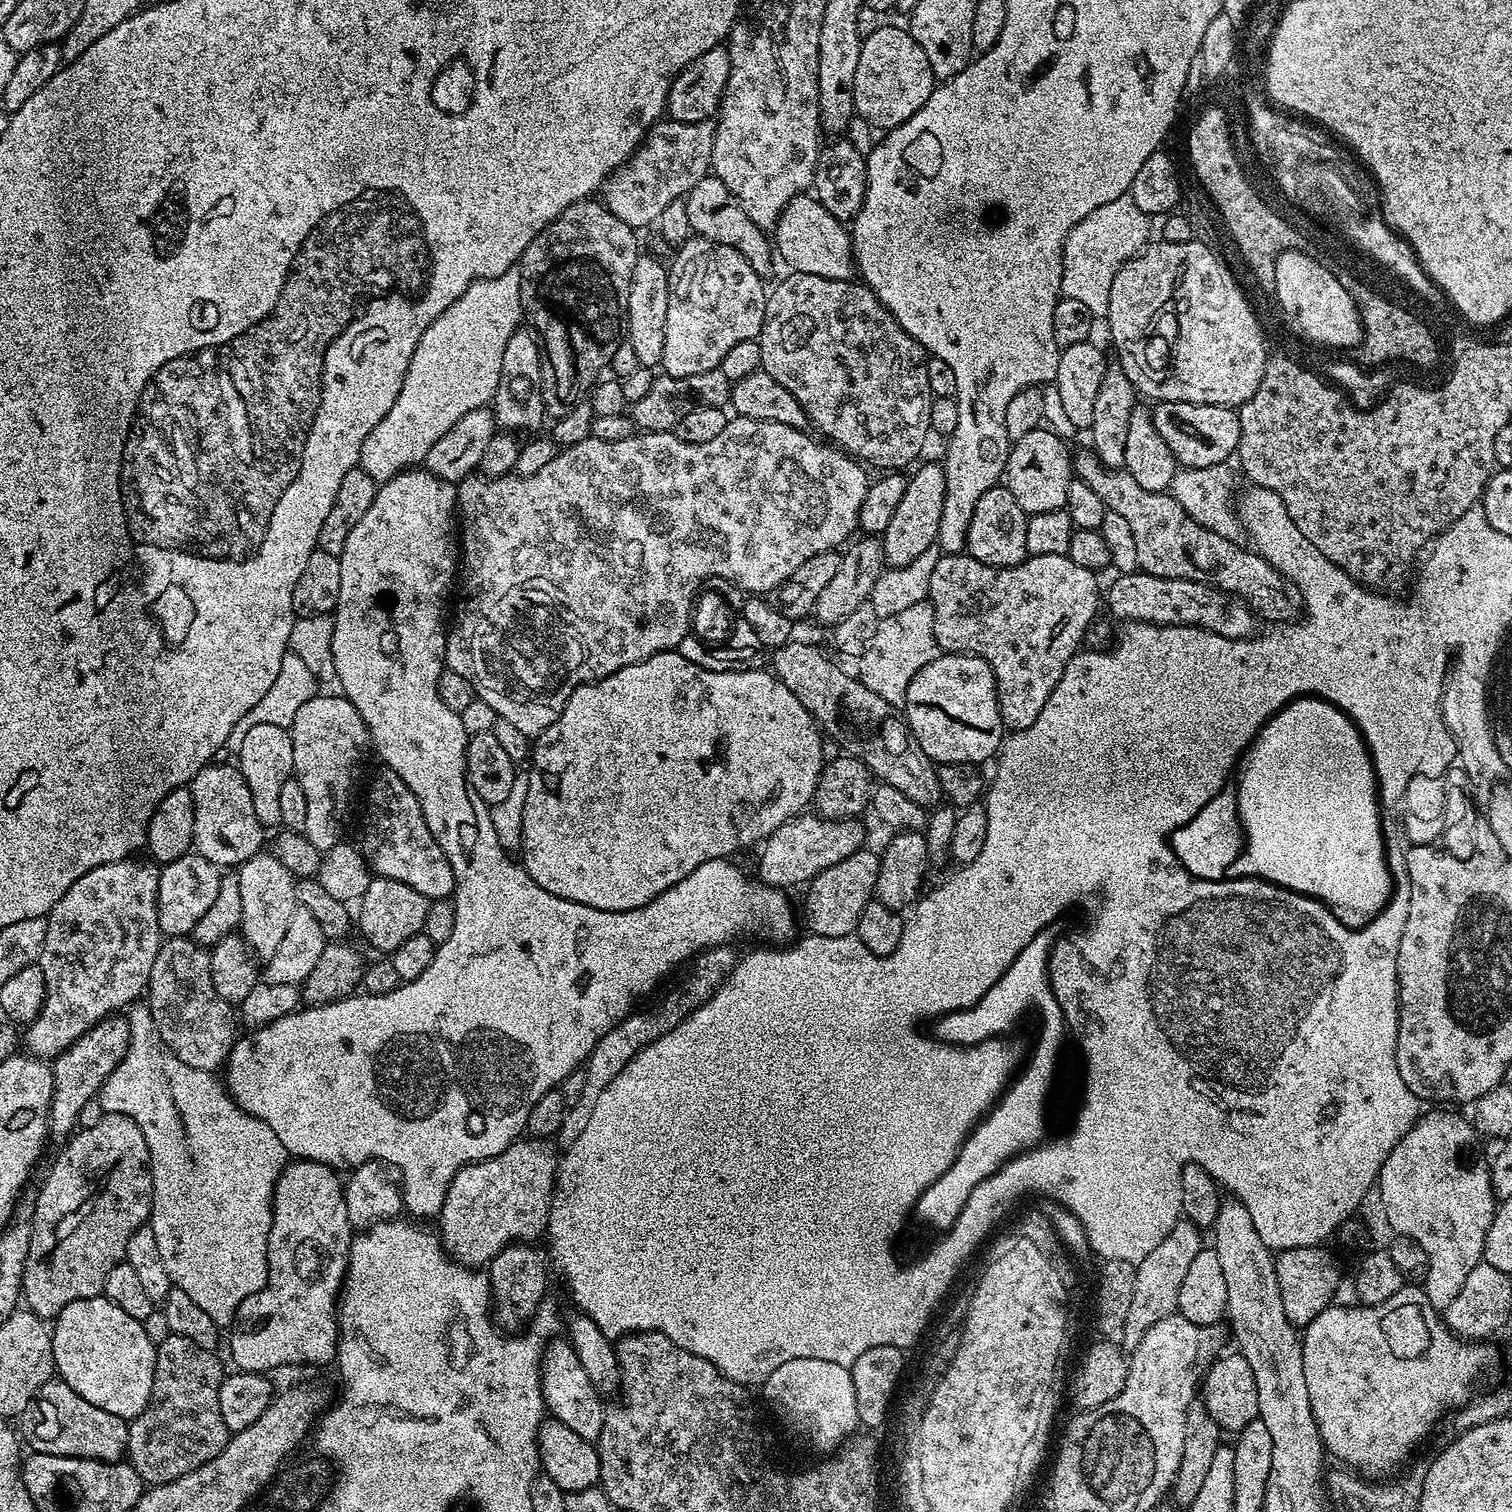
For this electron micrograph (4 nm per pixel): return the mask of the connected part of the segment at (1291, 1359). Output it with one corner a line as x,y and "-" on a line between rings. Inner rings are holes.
1237,1200
1229,1201
1221,1203
1216,1214
1212,1227
1212,1232
1215,1233
1212,1246
1216,1249
1222,1274
1225,1275
1228,1328
1231,1335
1232,1332
1234,1334
1239,1355
1246,1358
1250,1370
1253,1371
1254,1384
1258,1391
1257,1419
1266,1425
1272,1439
1272,1457
1266,1485
1269,1488
1276,1488
1276,1496
1326,1496
1324,1467
1322,1468
1326,1454
1316,1420
1313,1418
1309,1391
1306,1389
1305,1372
1302,1370
1302,1342
1297,1331
1284,1316
1274,1268
1275,1259
1254,1230
1246,1208

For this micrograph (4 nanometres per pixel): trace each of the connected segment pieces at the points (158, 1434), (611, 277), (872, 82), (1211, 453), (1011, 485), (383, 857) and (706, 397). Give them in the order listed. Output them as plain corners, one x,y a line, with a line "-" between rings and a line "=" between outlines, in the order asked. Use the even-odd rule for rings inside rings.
155,1358
154,1384
147,1406
128,1427
126,1456
145,1485
162,1485
180,1478
225,1449
231,1432
219,1409
219,1389
184,1388
184,1384
180,1388
168,1388
168,1384
160,1384
160,1360
-
184,1396
200,1396
200,1400
184,1400
=
589,198
562,210
562,214
550,221
520,255
520,306
527,323
534,323
538,312
546,312
564,328
568,340
572,376
564,400
560,400
555,408
561,417
570,414
572,408
589,395
590,389
601,379
603,372
600,371
611,365
614,350
618,350
622,343
628,319
630,278
634,274
634,262
642,254
636,236
637,233
629,224
622,222
619,214
610,211
601,201
=
884,22
874,34
861,39
852,97
856,115
866,118
873,128
891,130
918,114
937,83
936,73
930,70
930,61
922,46
914,42
907,27
895,28
=
1161,400
1152,408
1152,421
1158,426
1158,434
1162,434
1166,446
1170,446
1170,454
1174,454
1177,465
1185,468
1205,468
1218,466
1231,461
1240,441
1240,418
1233,409
1223,408
1217,404
1191,404
1177,400
=
1041,426
1030,430
1030,434
1022,434
1022,438
1009,447
1006,487
1024,512
1031,514
1064,508
1066,490
1074,479
1074,460
1070,452
1068,456
1064,444
1061,437
=
381,770
369,782
368,793
364,796
364,813
360,816
358,847
376,876
406,882
406,886
414,886
414,890
418,890
418,894
422,894
430,902
447,900
456,891
454,870
450,866
450,862
446,862
446,854
442,854
442,846
438,846
434,834
430,834
430,826
426,826
426,818
422,814
422,806
418,802
418,798
414,798
410,786
406,786
406,782
402,782
402,778
398,778
398,774
=
720,367
706,370
706,374
690,374
686,378
657,375
650,390
646,390
646,395
631,401
632,421
636,423
637,429
644,432
672,432
678,422
682,422
684,415
692,413
693,410
702,410
702,406
724,408
731,401
733,383
733,380
726,378
726,374
722,374

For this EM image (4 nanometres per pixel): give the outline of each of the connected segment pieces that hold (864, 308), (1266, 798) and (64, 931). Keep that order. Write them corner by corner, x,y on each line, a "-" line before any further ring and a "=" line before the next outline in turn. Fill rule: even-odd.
789,271
787,275
788,277
773,292
771,289
767,293
766,314
758,337
762,350
760,359
762,371
770,374
770,378
774,378
778,386
786,386
786,390
790,390
794,398
798,398
802,410
808,415
814,428
816,424
815,431
821,437
827,438
833,445
839,446
857,461
865,465
873,464
876,468
884,468
880,470
904,470
907,469
907,464
915,465
916,452
923,450
924,443
927,442
928,436
930,437
930,406
934,399
930,382
926,378
930,357
924,351
924,347
910,334
906,334
906,330
902,330
900,323
893,318
892,311
881,304
880,299
868,289
867,284
852,280
831,280
822,278
818,274
802,274
794,271
=
1312,690
1300,691
1288,699
1288,703
1276,711
1276,720
1264,728
1264,736
1260,736
1260,744
1252,748
1252,760
1244,764
1244,776
1240,776
1240,812
1244,812
1244,824
1248,824
1248,856
1236,864
1236,872
1260,872
1260,876
1272,876
1272,880
1284,880
1284,884
1292,884
1292,888
1308,888
1308,892
1320,892
1348,924
1356,924
1356,920
1366,923
1376,918
1390,903
1393,890
1392,876
1388,871
1388,858
1385,855
1384,834
1381,829
1381,806
1378,803
1378,785
1376,783
1376,766
1372,762
1372,754
1368,750
1368,742
1364,733
1356,726
1356,721
1342,711
1330,698
=
140,858
94,866
94,870
82,874
48,912
46,942
38,961
48,978
48,993
38,1018
23,1029
22,1044
27,1055
45,1062
55,1060
99,1020
127,1009
145,995
150,970
154,970
154,958
158,958
162,943
156,905
160,868
147,859
136,859

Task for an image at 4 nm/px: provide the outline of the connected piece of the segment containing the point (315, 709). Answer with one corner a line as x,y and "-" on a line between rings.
318,694
310,698
310,702
294,714
290,729
294,746
294,779
302,786
302,794
306,794
306,830
303,834
322,854
341,843
352,787
356,784
356,771
364,760
364,751
370,748
368,727
362,714
354,710
344,695
335,695

